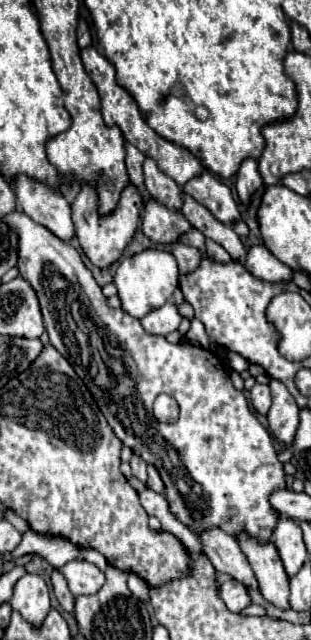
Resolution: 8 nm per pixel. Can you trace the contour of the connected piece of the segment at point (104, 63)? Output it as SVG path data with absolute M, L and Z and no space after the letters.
M91 46L91 48L81 50L81 60L83 60L83 64L85 64L87 74L91 76L91 80L95 82L95 86L97 86L97 90L99 90L99 96L101 96L101 114L103 114L103 120L105 120L107 126L119 126L119 130L123 132L125 140L127 140L129 144L133 144L135 148L139 148L145 156L153 158L153 160L157 162L159 170L161 170L163 174L167 174L169 178L173 178L179 186L185 186L191 178L197 178L199 174L203 174L203 164L201 164L191 152L179 148L179 146L173 144L173 142L167 142L165 138L161 138L155 130L151 130L151 128L147 126L147 122L141 118L141 112L139 112L135 100L131 98L131 94L115 82L115 68L111 66L111 62L109 62L105 56L101 56L101 54Z

